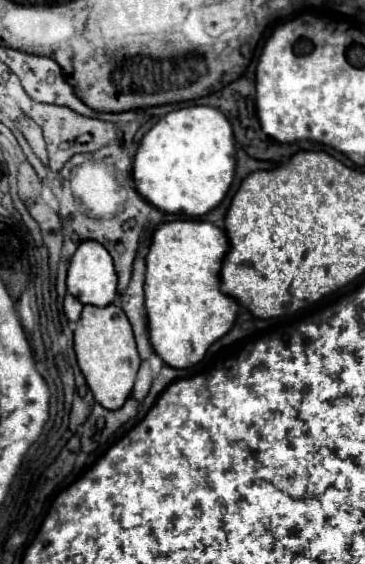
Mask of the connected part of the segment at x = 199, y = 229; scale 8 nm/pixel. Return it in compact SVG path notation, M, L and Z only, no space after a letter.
M174 220L160 224L146 254L146 312L150 344L172 368L192 368L208 346L234 324L238 302L220 290L222 260L230 250L222 228L202 220Z

